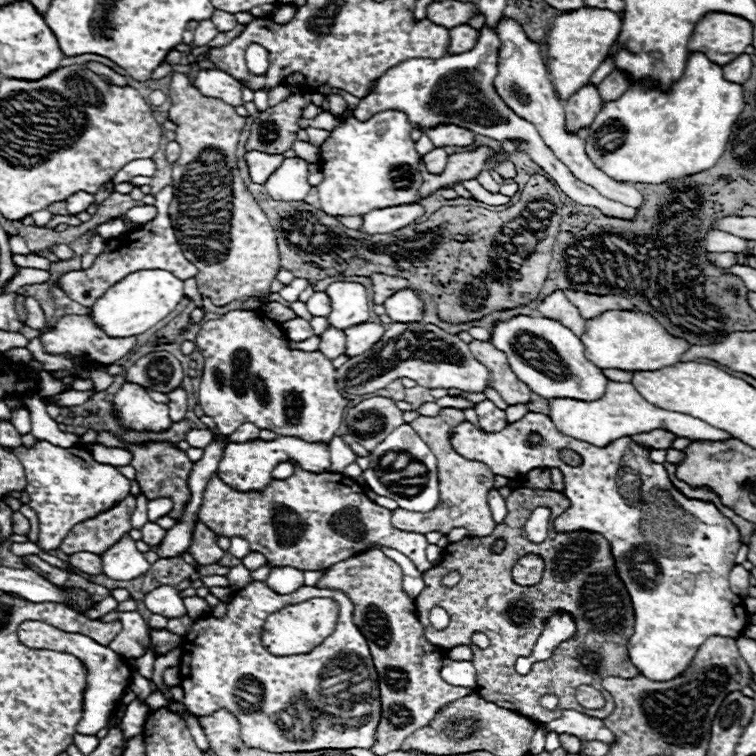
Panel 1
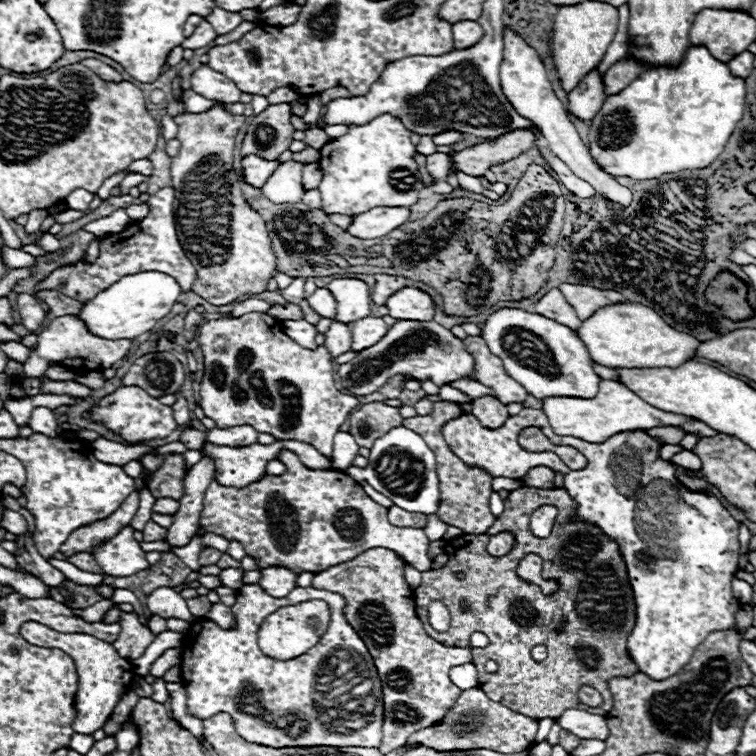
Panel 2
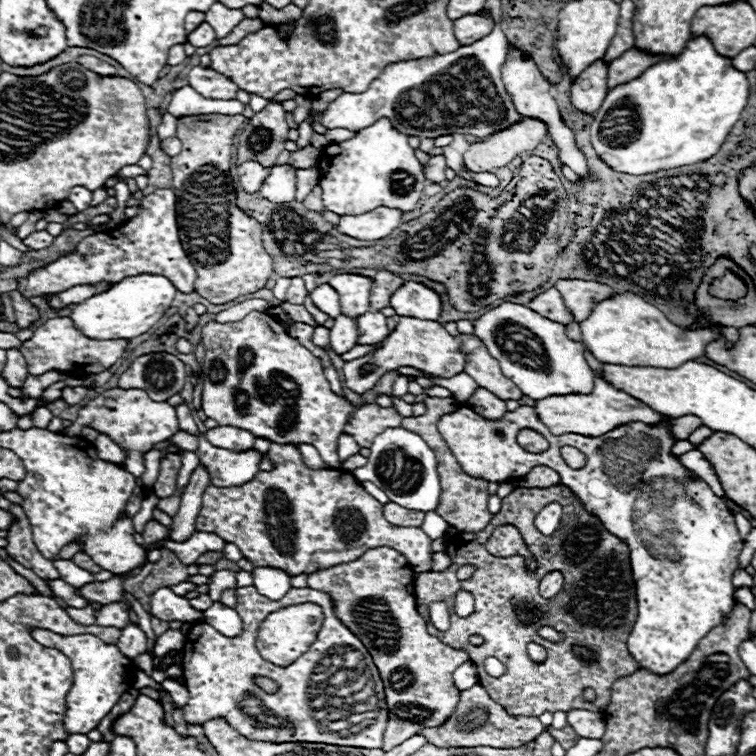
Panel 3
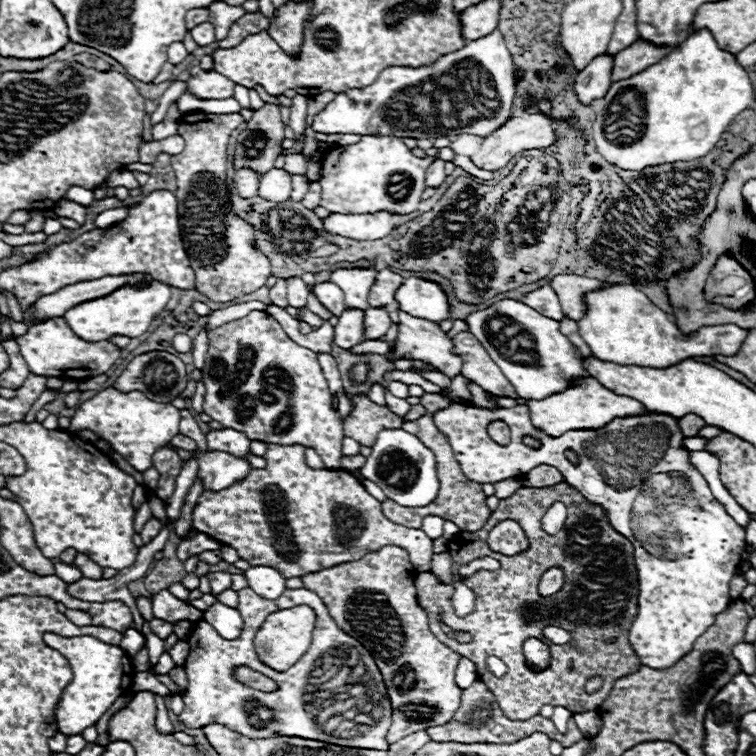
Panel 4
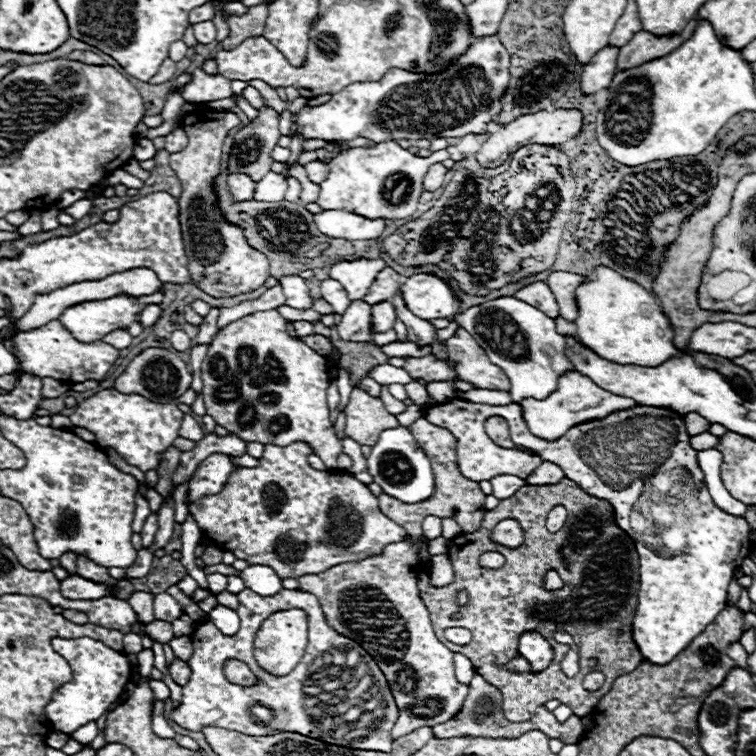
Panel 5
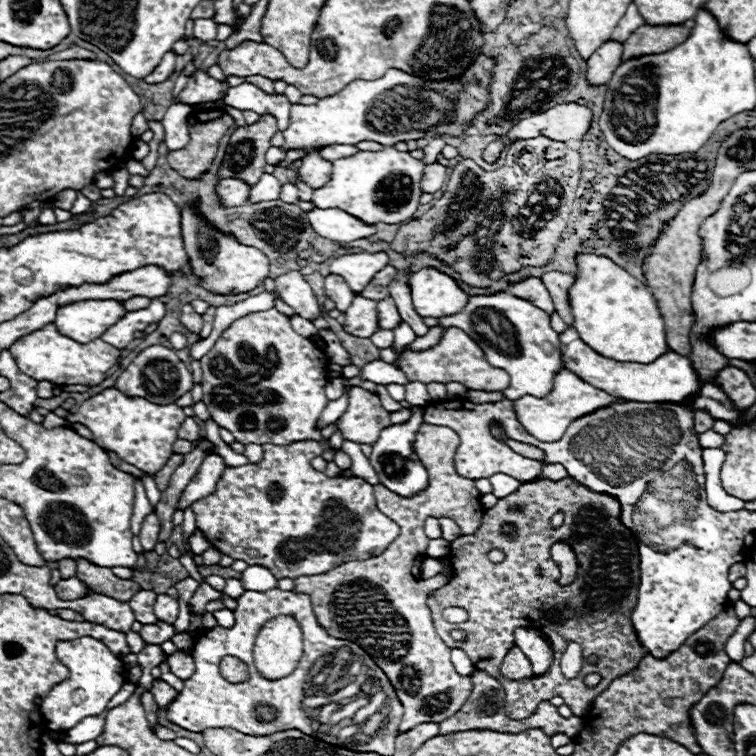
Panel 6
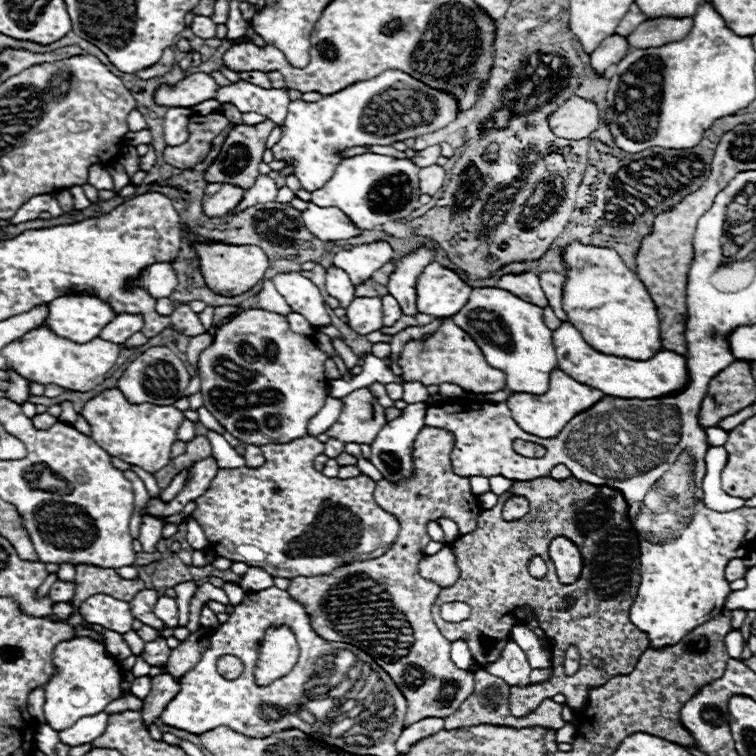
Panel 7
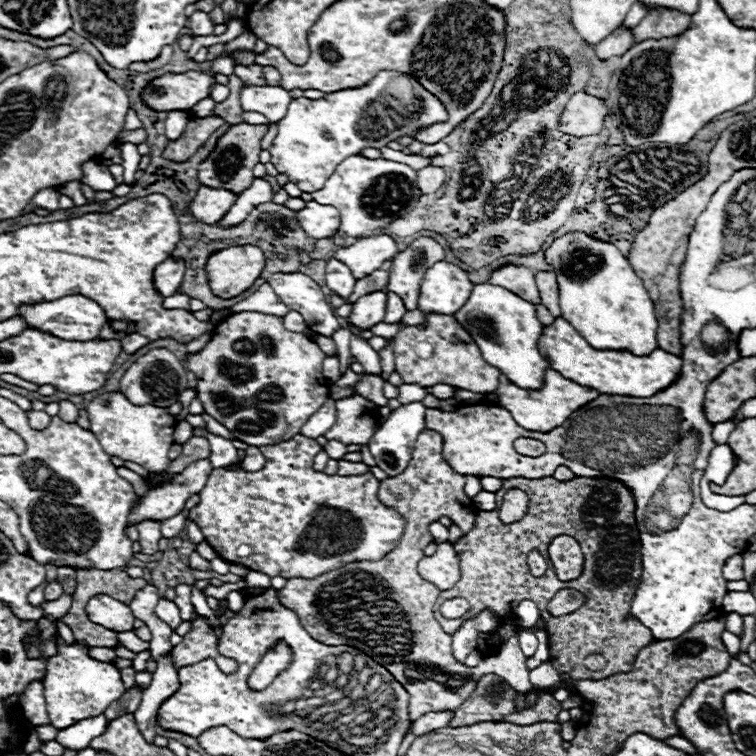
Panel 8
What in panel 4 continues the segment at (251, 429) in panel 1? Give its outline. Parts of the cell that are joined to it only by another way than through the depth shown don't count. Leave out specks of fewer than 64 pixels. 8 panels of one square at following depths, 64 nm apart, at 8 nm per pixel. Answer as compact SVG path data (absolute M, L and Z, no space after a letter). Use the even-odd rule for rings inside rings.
M222 428L222 430L210 430L206 434L206 442L210 450L222 450L230 452L234 456L246 456L250 452L252 440L244 436L244 432L236 432L232 428Z

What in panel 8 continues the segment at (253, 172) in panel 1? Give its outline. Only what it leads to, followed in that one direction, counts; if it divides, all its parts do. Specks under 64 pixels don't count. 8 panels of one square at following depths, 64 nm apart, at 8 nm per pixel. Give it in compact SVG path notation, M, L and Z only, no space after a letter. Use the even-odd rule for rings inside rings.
M200 186L196 198L190 204L192 214L198 220L204 220L208 224L214 224L222 220L222 216L228 212L228 208L234 204L238 194L224 190L224 188L210 188L210 186Z

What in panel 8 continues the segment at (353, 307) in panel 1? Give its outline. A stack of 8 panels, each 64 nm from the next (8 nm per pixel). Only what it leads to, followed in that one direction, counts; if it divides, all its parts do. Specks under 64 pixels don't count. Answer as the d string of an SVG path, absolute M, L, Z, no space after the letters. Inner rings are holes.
M378 234L362 238L348 248L340 248L336 252L336 260L346 264L352 276L360 280L370 272L378 270L386 260L392 260L396 252L396 242L386 234Z

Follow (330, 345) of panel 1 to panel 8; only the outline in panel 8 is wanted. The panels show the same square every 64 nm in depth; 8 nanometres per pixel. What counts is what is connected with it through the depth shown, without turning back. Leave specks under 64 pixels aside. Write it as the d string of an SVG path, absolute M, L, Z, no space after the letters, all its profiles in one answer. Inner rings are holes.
M372 292L368 296L358 298L352 304L352 314L348 316L348 322L354 324L358 330L370 330L372 326L380 324L384 320L384 308L386 308L386 292Z

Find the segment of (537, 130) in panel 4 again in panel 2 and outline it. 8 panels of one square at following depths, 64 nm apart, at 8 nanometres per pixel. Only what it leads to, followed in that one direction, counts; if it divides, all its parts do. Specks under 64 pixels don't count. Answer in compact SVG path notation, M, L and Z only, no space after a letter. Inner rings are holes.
M516 130L508 132L494 142L484 142L476 144L472 148L466 148L458 154L452 156L452 166L450 172L464 172L468 176L482 176L490 166L494 164L504 164L518 154L530 150L534 146L534 134L528 130Z

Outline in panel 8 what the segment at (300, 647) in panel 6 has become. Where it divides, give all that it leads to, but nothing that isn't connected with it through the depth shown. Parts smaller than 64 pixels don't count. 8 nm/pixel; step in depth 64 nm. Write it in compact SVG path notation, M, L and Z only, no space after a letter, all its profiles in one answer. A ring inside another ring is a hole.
M274 646L270 648L264 658L256 664L256 668L250 674L250 688L254 690L262 690L268 684L272 684L272 680L288 668L288 664L292 662L292 650L288 646Z

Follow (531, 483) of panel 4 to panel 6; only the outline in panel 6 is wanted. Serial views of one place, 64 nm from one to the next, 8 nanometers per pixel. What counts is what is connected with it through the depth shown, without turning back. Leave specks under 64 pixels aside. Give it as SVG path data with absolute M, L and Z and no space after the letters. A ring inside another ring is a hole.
M544 464L544 468L542 468L542 472L540 472L538 478L556 482L556 480L562 480L562 478L566 478L566 476L568 476L568 472L566 472L564 466L560 466L560 464Z

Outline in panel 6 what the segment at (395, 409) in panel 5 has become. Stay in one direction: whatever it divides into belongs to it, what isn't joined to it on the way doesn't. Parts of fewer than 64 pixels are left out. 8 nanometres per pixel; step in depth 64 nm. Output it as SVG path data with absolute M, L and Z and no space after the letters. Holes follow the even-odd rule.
M378 386L378 390L376 390L376 394L380 396L380 400L382 400L382 404L384 404L384 408L386 408L388 412L398 412L398 410L402 410L402 404L390 398L390 394L388 394L388 390L386 390L386 386Z

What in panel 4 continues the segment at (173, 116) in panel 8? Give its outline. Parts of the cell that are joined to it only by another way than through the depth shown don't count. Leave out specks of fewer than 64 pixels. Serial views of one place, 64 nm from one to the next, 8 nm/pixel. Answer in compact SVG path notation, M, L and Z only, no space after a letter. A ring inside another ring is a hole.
M174 134L174 136L166 138L166 140L160 140L160 148L162 148L162 152L174 156L174 154L180 154L180 152L182 152L184 140L182 140L178 134Z

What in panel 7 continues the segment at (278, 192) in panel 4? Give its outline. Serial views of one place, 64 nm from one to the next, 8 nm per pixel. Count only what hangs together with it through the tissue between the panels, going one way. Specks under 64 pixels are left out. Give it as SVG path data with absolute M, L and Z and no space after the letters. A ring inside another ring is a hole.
M260 174L258 180L256 180L256 184L254 184L252 188L246 190L246 194L244 194L244 198L242 198L242 202L238 204L236 210L250 208L252 204L272 202L272 200L276 200L276 194L278 194L278 186L276 186L276 182L274 182L270 176Z

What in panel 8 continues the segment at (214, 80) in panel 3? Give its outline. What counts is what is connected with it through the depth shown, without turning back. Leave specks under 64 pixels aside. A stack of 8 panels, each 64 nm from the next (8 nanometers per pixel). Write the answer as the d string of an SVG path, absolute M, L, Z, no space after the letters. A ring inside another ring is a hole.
M186 72L186 74L166 74L152 80L152 84L142 94L142 100L160 110L190 110L200 100L210 96L214 78L206 72Z

